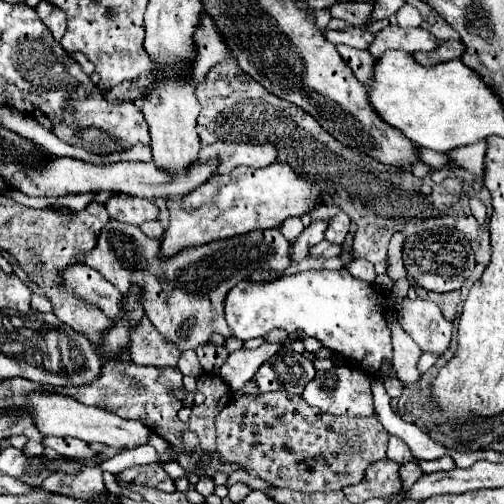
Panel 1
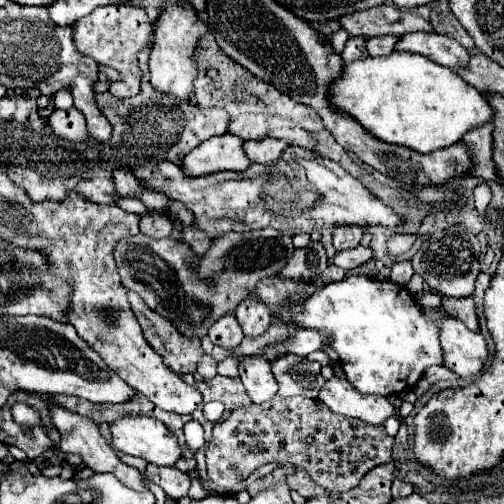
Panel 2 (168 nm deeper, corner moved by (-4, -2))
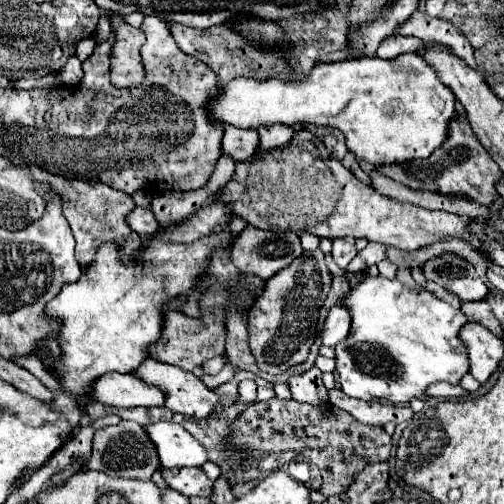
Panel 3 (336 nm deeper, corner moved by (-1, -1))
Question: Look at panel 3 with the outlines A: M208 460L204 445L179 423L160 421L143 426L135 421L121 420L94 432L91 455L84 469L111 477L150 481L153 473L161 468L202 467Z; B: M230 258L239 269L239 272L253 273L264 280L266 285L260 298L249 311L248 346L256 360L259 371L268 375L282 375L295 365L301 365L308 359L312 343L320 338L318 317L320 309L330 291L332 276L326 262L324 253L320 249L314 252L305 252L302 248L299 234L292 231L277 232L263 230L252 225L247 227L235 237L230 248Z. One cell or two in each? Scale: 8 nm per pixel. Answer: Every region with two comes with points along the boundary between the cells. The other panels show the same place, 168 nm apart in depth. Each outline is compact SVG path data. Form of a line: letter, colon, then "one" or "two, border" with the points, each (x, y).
A: two, border (145, 426), (145, 431), (155, 446), (161, 467)
B: two, border (305, 252), (285, 266), (266, 280)

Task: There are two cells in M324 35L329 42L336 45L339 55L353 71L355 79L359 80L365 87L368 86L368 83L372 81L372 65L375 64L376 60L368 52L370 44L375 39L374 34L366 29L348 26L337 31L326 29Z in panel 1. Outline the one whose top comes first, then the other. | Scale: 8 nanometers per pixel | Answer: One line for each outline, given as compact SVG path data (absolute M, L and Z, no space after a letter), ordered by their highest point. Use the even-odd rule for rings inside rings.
M351 26L337 31L326 29L324 35L334 45L347 45L349 48L360 50L368 50L375 39L374 34L369 32L369 30Z
M336 45L336 48L344 63L353 71L355 79L365 87L368 86L372 81L372 65L375 64L376 58L373 58L368 50L352 49L347 45Z

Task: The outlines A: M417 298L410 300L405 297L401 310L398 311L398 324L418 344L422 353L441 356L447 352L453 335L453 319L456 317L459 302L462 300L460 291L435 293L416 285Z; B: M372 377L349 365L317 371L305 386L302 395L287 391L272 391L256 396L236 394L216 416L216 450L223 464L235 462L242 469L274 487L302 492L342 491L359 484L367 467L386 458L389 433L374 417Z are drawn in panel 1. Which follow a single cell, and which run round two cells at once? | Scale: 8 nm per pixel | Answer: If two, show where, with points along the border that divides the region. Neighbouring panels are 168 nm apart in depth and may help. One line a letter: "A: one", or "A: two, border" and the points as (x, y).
A: two, border (417, 297), (434, 302), (440, 309), (440, 312), (451, 321)
B: two, border (302, 395), (310, 405), (332, 414), (372, 416)

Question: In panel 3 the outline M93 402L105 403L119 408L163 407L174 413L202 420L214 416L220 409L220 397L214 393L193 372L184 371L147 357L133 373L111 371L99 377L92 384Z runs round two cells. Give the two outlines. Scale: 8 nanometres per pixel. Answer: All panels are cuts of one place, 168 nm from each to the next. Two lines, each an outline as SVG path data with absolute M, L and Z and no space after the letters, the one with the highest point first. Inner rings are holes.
M147 357L144 362L133 371L133 375L139 377L142 381L162 389L166 393L165 407L174 413L180 413L187 417L202 420L214 416L220 409L220 397L214 393L199 379L193 372L184 371L182 368L176 368L174 365L168 365L155 361L152 357Z
M111 371L92 384L93 402L119 408L163 407L166 393L154 385L142 381L133 373Z

